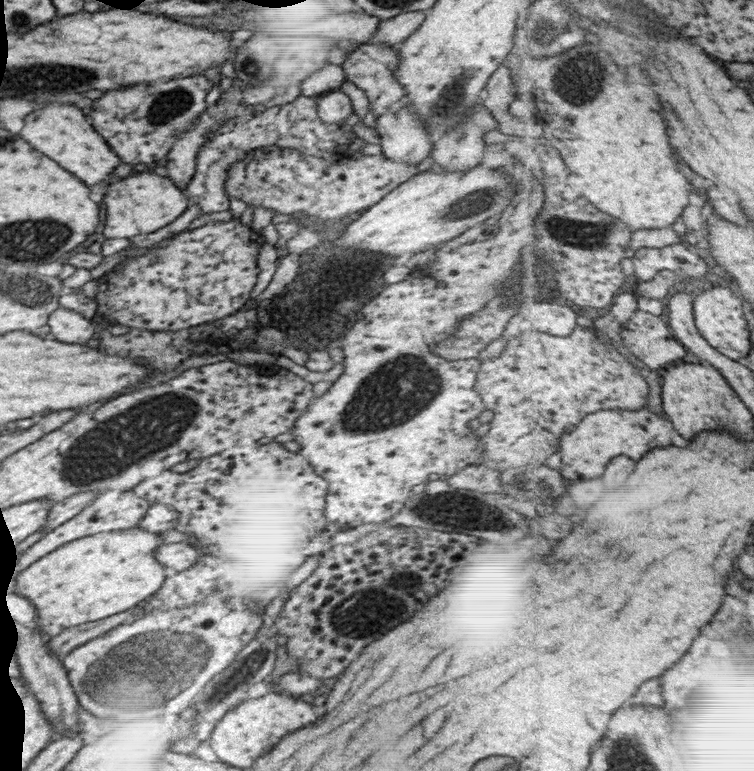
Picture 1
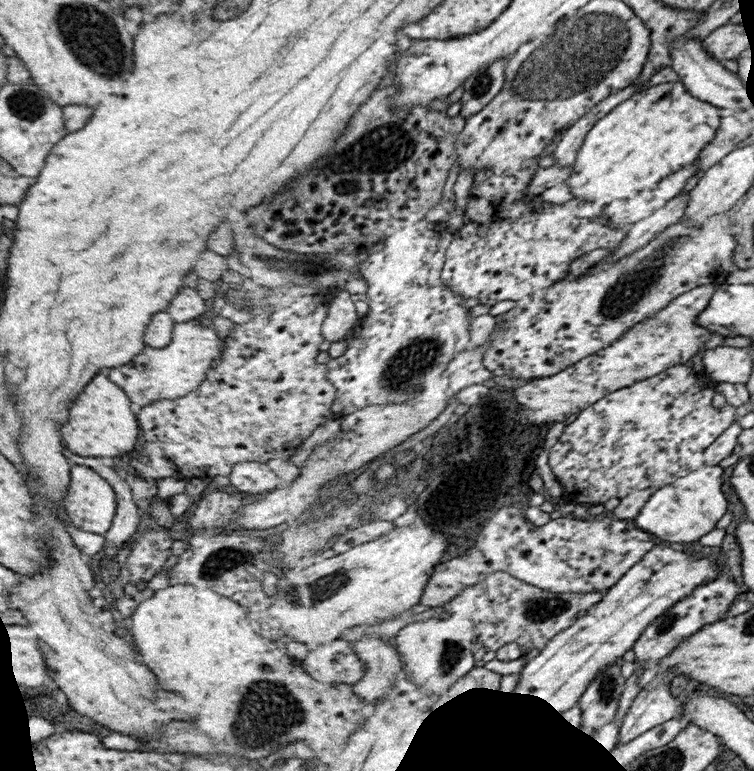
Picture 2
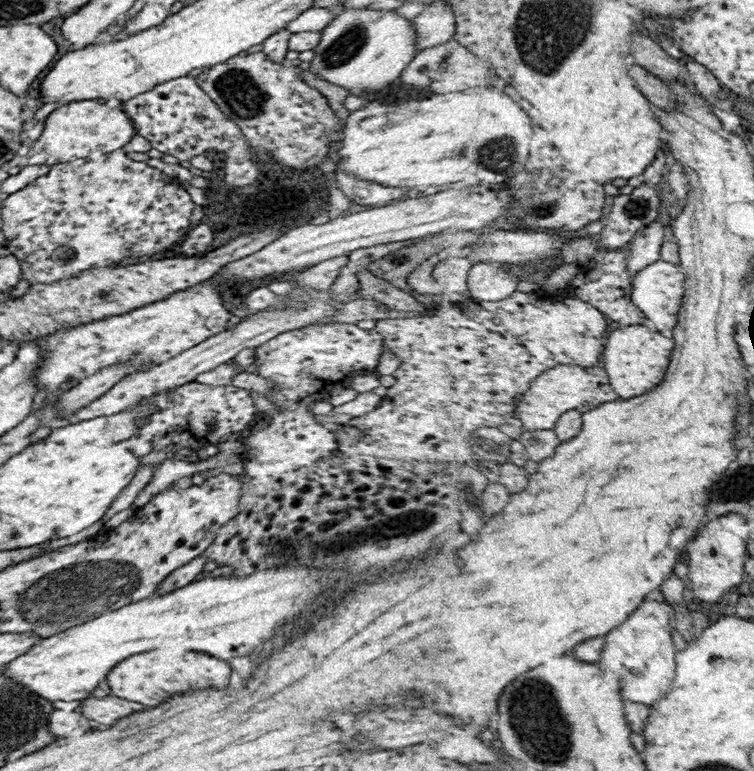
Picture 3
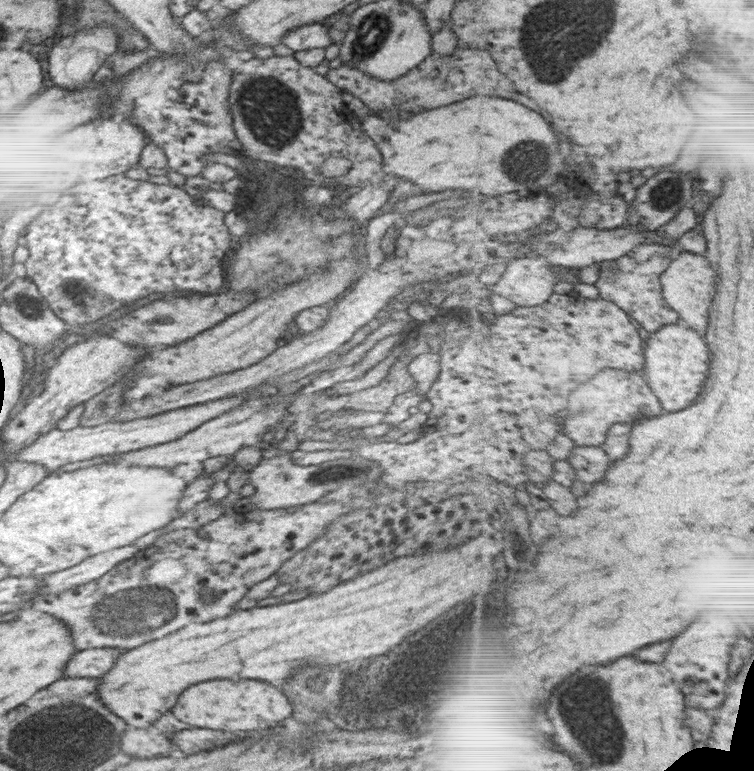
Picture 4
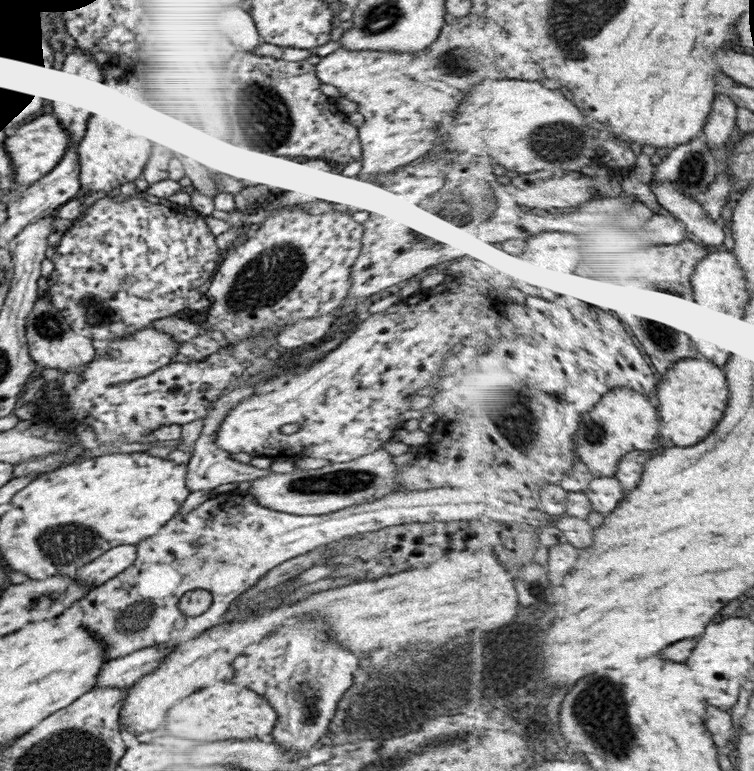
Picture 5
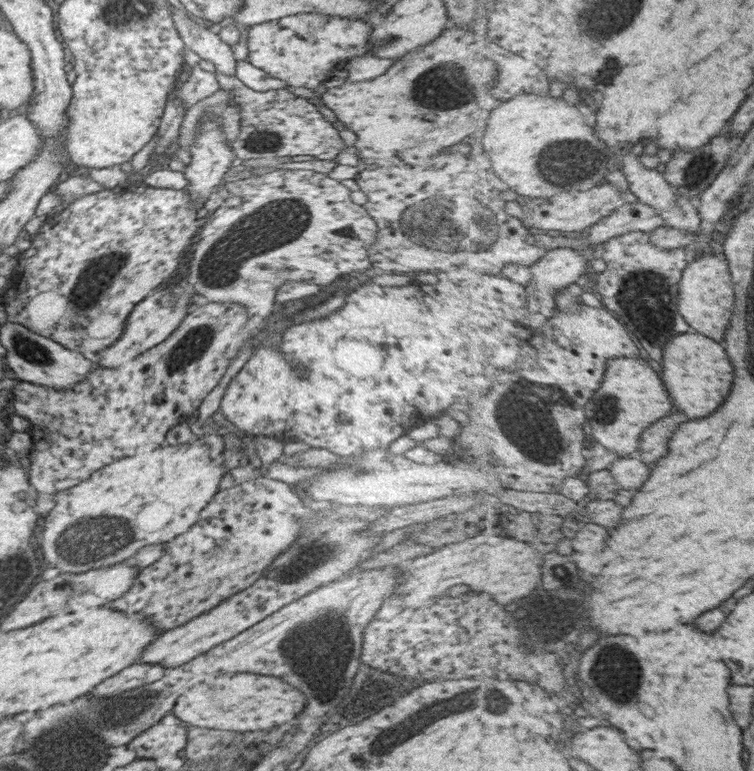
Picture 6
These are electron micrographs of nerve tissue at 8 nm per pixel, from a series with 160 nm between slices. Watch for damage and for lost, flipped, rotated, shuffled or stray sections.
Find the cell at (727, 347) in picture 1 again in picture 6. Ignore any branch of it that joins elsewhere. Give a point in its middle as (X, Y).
(708, 289)

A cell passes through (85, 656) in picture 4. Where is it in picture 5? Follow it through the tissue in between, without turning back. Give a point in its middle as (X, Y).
(122, 673)

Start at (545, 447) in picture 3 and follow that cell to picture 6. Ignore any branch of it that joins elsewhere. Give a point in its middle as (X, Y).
(631, 473)

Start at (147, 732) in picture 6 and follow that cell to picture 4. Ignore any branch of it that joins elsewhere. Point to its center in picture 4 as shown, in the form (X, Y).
(135, 743)

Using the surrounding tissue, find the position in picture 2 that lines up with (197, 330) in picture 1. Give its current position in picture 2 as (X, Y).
(605, 391)

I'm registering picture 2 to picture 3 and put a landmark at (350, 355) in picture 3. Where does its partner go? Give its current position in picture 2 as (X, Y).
(363, 368)

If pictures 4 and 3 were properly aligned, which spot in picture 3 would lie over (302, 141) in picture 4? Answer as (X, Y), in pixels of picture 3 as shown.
(272, 131)

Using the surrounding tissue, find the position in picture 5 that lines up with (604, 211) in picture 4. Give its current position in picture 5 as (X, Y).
(614, 197)

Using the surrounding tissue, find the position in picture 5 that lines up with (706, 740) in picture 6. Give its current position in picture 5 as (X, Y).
(701, 763)

